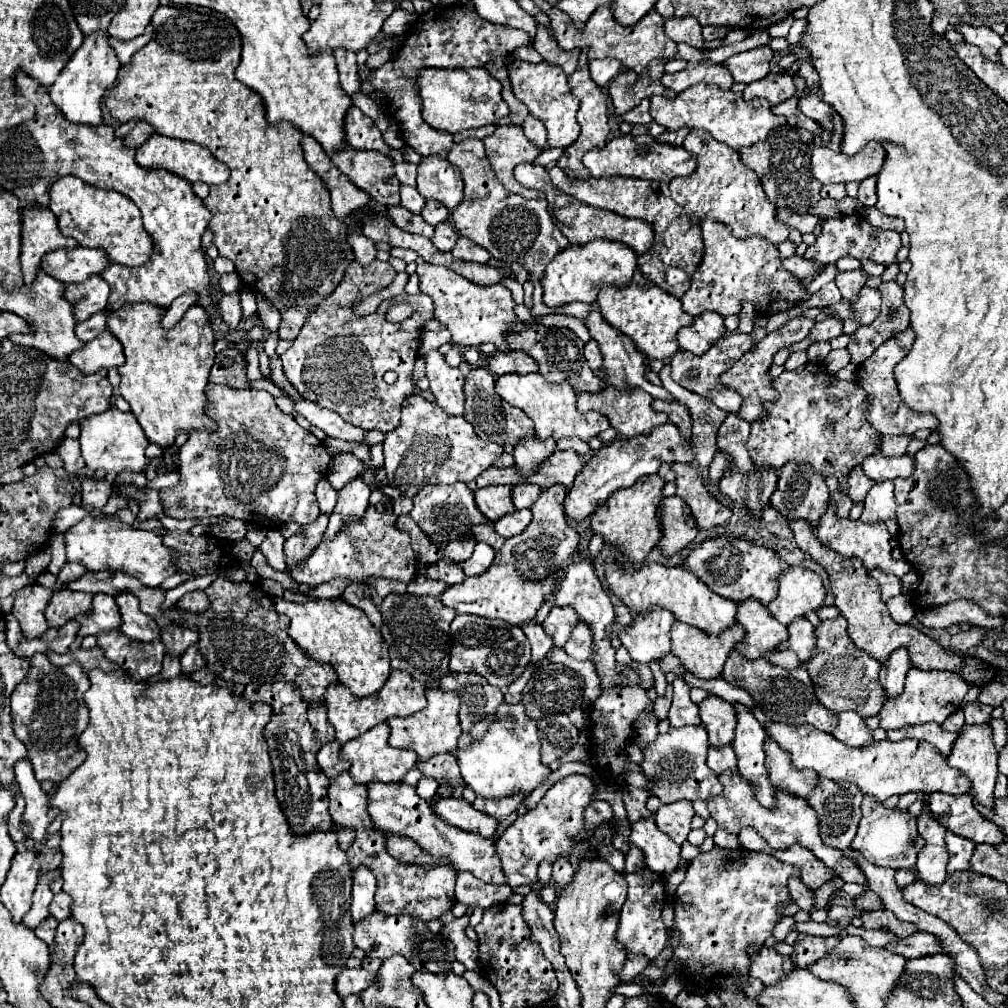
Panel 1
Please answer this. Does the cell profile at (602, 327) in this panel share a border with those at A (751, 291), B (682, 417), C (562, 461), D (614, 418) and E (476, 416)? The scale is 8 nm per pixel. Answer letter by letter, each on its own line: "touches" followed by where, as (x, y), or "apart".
A: apart
B: touches (662, 399)
C: apart
D: touches (628, 388)
E: apart

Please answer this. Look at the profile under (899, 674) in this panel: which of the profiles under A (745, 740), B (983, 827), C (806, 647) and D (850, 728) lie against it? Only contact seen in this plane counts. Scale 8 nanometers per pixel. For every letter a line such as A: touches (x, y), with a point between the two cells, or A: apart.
A: apart
B: apart
C: apart
D: apart

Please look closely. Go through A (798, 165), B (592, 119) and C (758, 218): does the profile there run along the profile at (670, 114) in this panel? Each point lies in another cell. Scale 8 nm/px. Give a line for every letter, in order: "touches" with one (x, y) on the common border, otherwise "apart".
A: touches (764, 139)
B: apart
C: touches (715, 138)

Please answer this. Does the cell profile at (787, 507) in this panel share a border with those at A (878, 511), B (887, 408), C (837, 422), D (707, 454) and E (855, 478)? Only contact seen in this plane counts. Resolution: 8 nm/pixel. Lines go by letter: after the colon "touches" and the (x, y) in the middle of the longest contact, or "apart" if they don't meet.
A: apart
B: apart
C: touches (805, 463)
D: apart
E: apart

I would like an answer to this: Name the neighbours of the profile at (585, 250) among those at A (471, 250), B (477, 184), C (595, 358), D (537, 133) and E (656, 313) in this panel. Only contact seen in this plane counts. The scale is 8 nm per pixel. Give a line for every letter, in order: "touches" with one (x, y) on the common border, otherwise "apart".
A: apart
B: touches (551, 260)
C: apart
D: apart
E: touches (615, 285)

